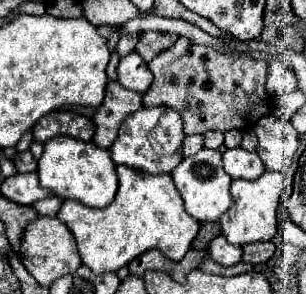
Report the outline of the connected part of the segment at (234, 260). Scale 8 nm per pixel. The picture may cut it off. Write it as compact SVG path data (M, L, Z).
M217 236L211 244L209 244L209 250L211 258L221 264L221 266L235 266L241 262L241 246L233 246L229 244L223 236Z

